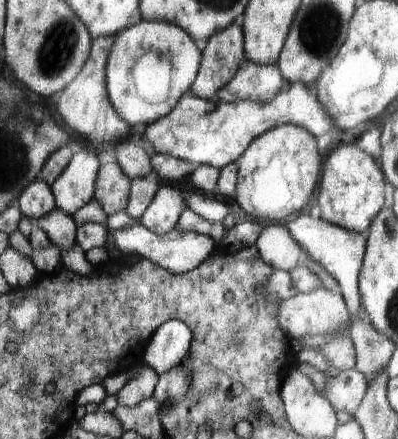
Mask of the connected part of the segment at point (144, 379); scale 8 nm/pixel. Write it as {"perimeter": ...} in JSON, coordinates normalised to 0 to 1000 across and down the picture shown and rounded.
{"perimeter":[[[354,831],[344,854],[294,895],[299,923],[339,927],[339,923],[354,918],[359,909],[382,904],[389,882],[394,879],[394,868],[397,854],[392,847],[372,834]]]}

